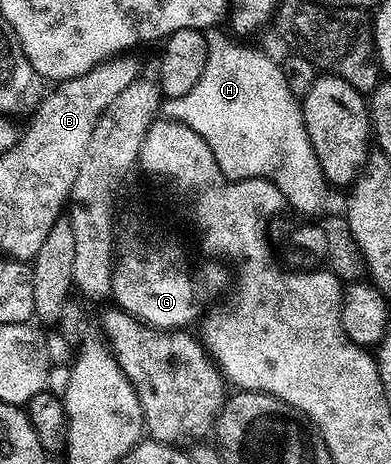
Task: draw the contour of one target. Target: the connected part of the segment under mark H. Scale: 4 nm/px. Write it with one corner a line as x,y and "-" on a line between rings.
211,30
206,33
208,42
208,61
205,68
187,94
175,99
164,99
161,112
165,117
172,116
189,130
197,130
201,138
205,138
210,159
224,172
231,182
266,182
277,186
280,197
291,208
296,208
303,218
322,218
337,216
344,211
345,196
338,187
332,186
321,170
321,162
317,162
317,154
313,154
313,146
309,142
309,134
305,130
303,105
300,97
289,90
285,83
280,61
270,60
263,52
255,48
246,48
235,40
230,40
223,30

